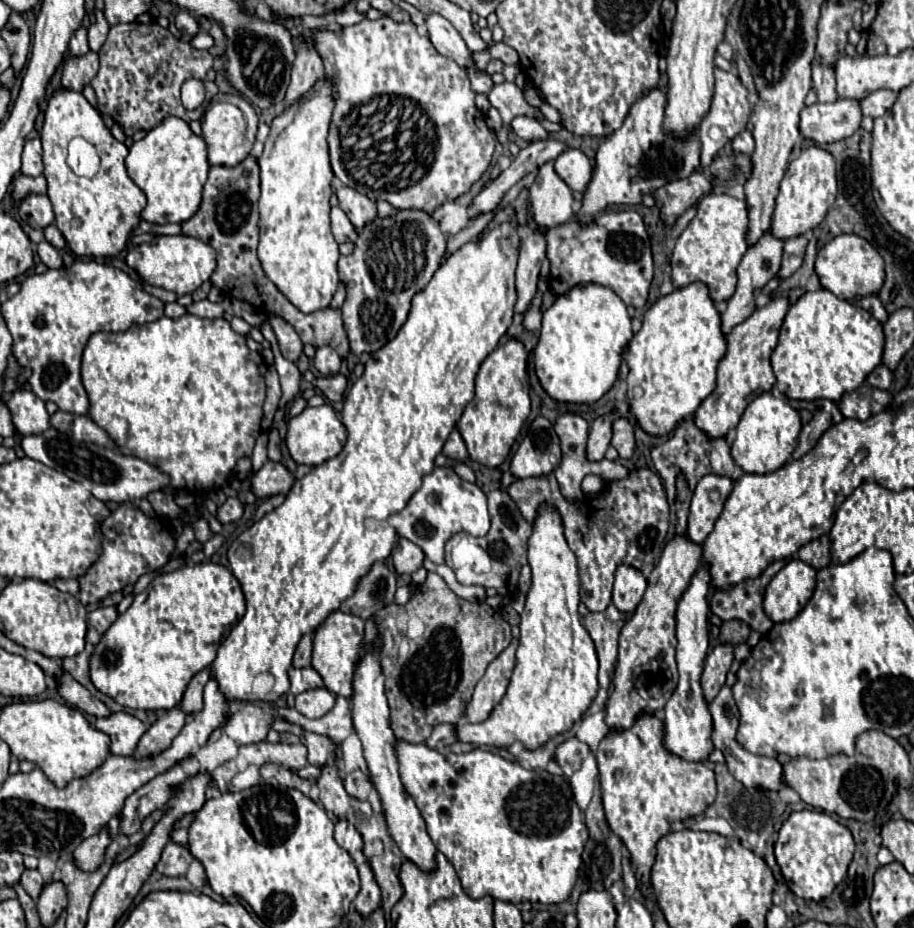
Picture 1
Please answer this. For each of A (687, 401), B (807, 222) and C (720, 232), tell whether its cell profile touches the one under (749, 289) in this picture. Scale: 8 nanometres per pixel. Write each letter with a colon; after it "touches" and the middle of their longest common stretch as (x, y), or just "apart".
A: touches (721, 324)
B: touches (775, 235)
C: touches (736, 273)

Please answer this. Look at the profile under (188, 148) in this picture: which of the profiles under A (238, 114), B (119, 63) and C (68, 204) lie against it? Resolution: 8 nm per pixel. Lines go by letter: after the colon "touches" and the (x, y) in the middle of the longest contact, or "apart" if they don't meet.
A: touches (207, 149)
B: touches (166, 117)
C: touches (135, 184)

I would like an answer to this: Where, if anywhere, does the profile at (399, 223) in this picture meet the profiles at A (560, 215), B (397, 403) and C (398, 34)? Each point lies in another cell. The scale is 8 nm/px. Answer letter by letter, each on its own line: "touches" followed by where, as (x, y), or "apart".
A: apart
B: touches (409, 309)
C: touches (416, 209)

